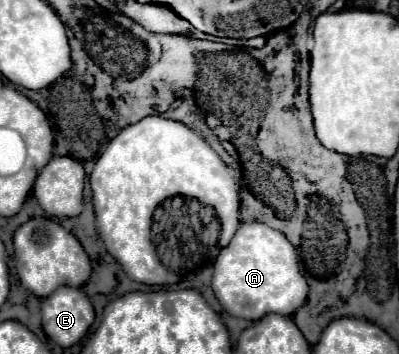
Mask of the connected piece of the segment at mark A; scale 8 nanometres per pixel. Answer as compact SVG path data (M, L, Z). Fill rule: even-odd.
M241 223L231 243L219 251L213 271L213 293L223 309L241 319L257 321L267 313L293 315L307 299L309 285L301 273L295 247L265 223Z

